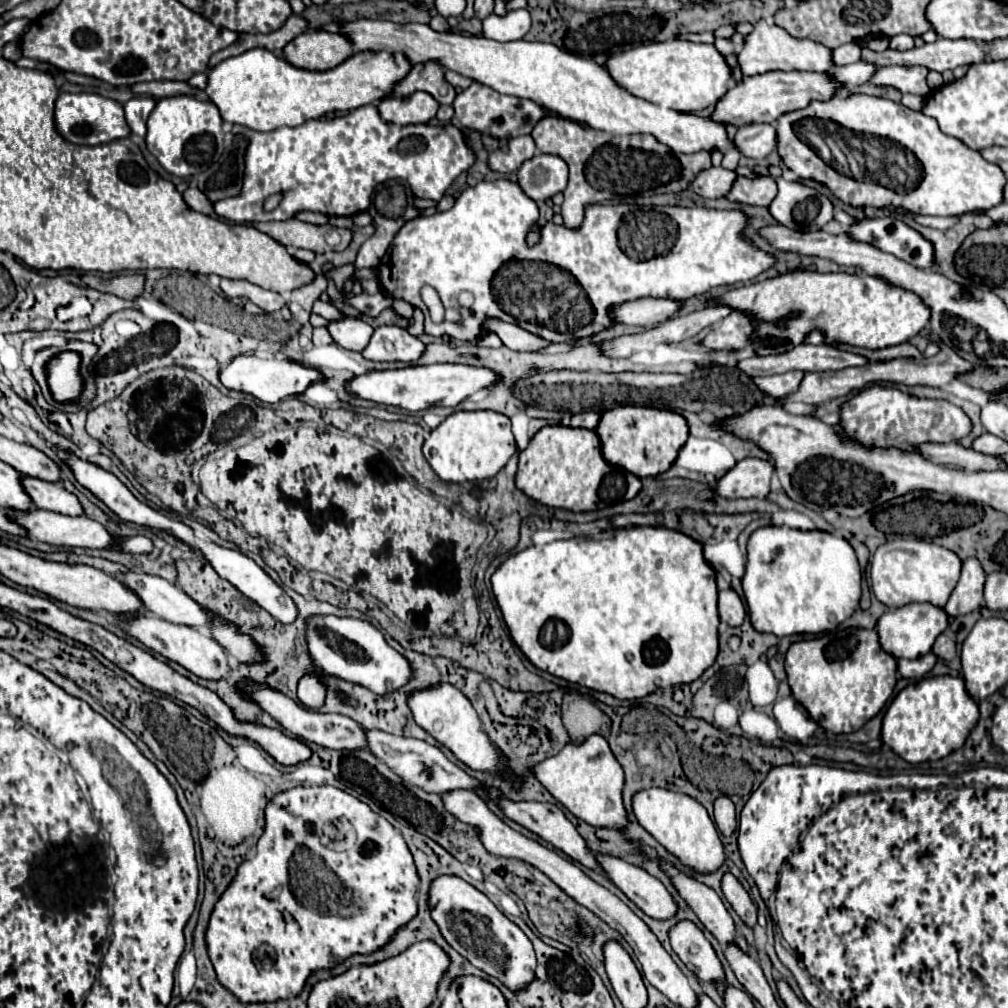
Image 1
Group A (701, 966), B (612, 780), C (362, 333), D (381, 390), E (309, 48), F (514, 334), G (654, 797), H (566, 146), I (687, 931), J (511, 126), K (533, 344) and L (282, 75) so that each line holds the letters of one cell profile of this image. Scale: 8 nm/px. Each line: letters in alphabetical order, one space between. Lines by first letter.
A I
B
C
D
E
F K
G
H
J
L

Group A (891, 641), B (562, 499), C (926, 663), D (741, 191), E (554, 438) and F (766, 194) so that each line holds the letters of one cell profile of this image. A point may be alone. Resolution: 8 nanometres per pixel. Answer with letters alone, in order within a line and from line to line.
A
B E
C
D F

